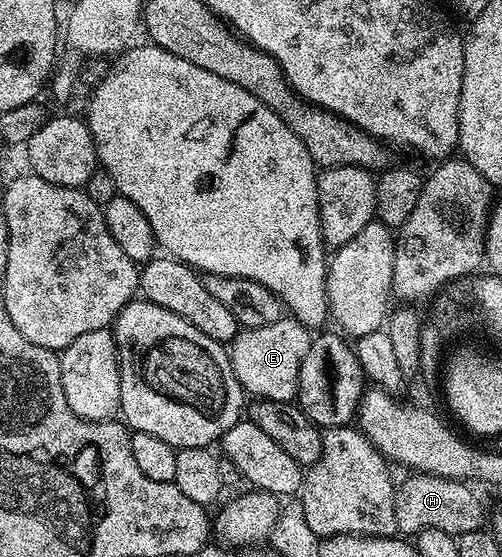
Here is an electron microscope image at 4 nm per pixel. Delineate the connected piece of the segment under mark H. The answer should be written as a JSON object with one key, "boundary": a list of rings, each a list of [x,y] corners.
{"boundary":[[[409,474],[405,483],[396,488],[396,530],[401,536],[415,537],[422,529],[442,529],[459,537],[462,533],[481,530],[484,523],[484,507],[471,491],[467,482],[447,479],[437,475]]]}

